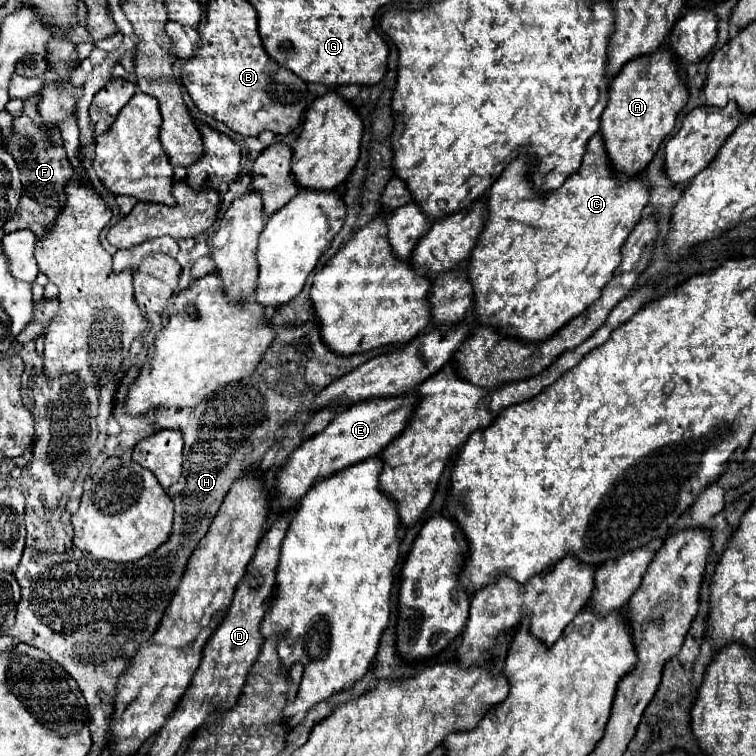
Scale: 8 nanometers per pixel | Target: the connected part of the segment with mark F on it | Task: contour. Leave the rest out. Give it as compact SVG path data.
M36 95L24 101L22 117L14 119L14 135L8 139L8 153L12 153L20 165L24 187L14 219L4 225L4 231L12 233L18 229L30 229L38 235L38 239L42 239L54 229L56 217L66 205L64 187L68 185L68 177L72 177L72 167L62 149L62 141L56 141L56 147L52 145L52 149L48 149L48 145L44 147L44 129L40 129L40 117L36 117Z

